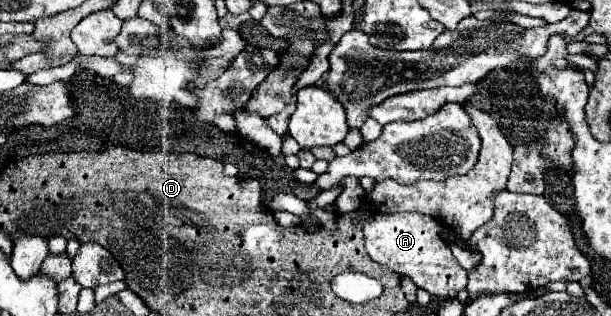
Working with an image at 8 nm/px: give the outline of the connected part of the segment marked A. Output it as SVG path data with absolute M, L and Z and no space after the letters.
M396 213L396 215L374 215L374 221L370 221L364 229L364 239L366 239L366 251L368 255L390 267L392 271L410 277L420 289L428 291L432 297L456 297L464 287L466 287L466 269L460 267L456 257L452 255L450 247L440 239L440 225L432 217L426 217L422 213Z

